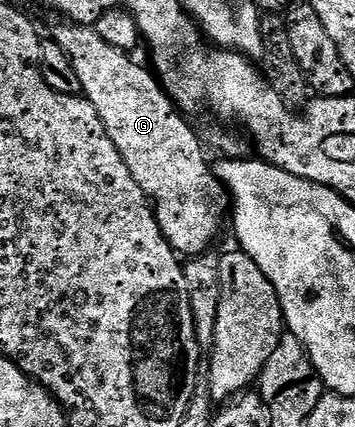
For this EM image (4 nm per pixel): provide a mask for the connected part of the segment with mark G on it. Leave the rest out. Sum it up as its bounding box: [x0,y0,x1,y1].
[51,23,227,259]

